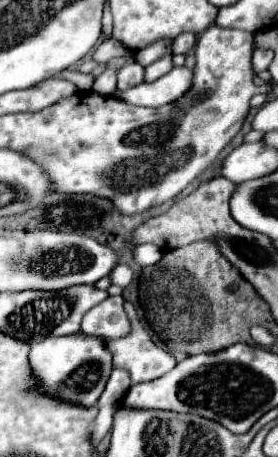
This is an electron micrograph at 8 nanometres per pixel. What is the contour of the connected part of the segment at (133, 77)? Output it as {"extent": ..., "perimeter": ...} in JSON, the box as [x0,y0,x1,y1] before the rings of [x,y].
{"extent":[117,62,145,90],"perimeter":[[[137,62],[126,63],[117,72],[117,88],[125,90],[144,82],[145,69]]]}

